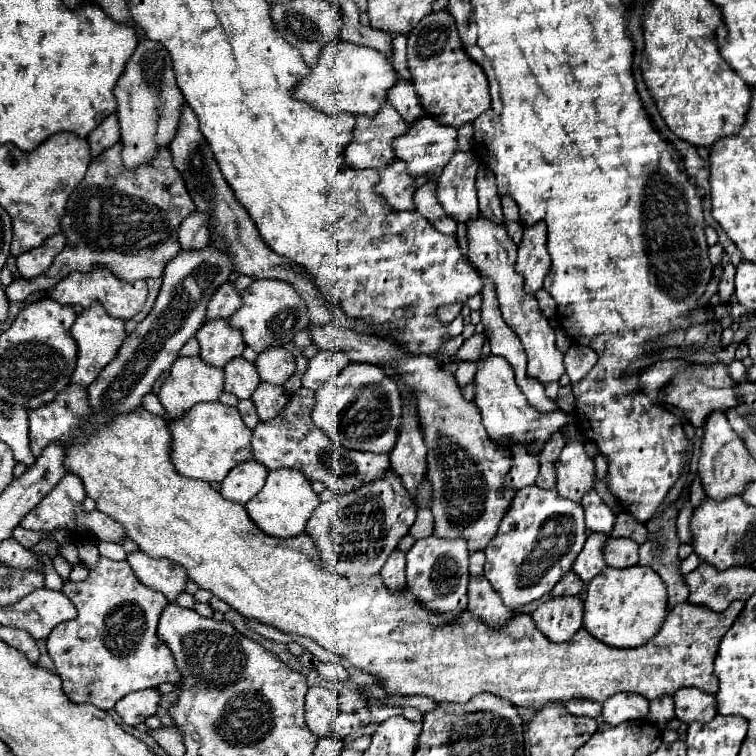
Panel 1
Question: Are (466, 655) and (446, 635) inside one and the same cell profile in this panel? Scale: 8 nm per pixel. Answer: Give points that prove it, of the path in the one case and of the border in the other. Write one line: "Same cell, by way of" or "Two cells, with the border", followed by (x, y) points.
Same cell, by way of (458, 643)

